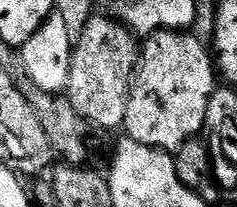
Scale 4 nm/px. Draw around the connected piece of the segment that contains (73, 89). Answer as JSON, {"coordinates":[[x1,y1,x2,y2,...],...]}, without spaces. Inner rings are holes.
{"coordinates":[[92,16,74,45,65,95,81,118,104,130,119,130,123,128,125,110,129,106,131,82,135,78,135,66,139,63,141,48,124,24,107,16]]}

